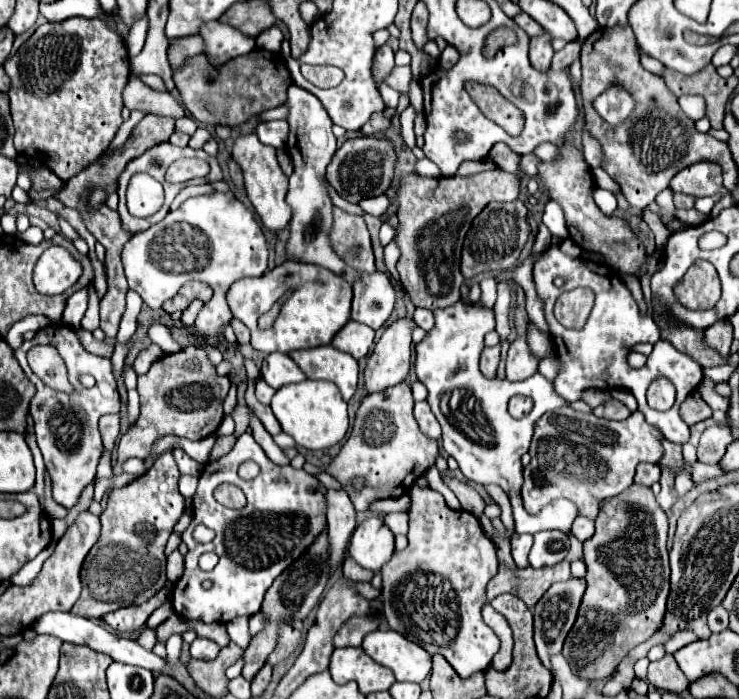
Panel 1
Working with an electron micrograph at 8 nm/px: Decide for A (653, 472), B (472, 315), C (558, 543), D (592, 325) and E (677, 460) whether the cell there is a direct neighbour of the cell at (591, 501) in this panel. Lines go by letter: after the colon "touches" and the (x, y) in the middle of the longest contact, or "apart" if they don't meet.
A: touches (638, 465)
B: touches (521, 496)
C: apart
D: touches (650, 424)
E: touches (662, 451)

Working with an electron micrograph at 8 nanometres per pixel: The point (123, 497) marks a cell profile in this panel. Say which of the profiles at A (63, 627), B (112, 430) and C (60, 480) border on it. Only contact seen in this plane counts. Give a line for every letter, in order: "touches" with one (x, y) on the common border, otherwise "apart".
A: touches (80, 615)
B: apart
C: apart

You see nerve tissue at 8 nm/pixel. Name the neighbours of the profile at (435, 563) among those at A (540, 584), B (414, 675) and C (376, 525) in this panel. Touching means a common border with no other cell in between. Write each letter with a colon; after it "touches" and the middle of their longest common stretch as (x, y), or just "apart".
A: touches (497, 568)
B: touches (409, 640)
C: touches (388, 561)

